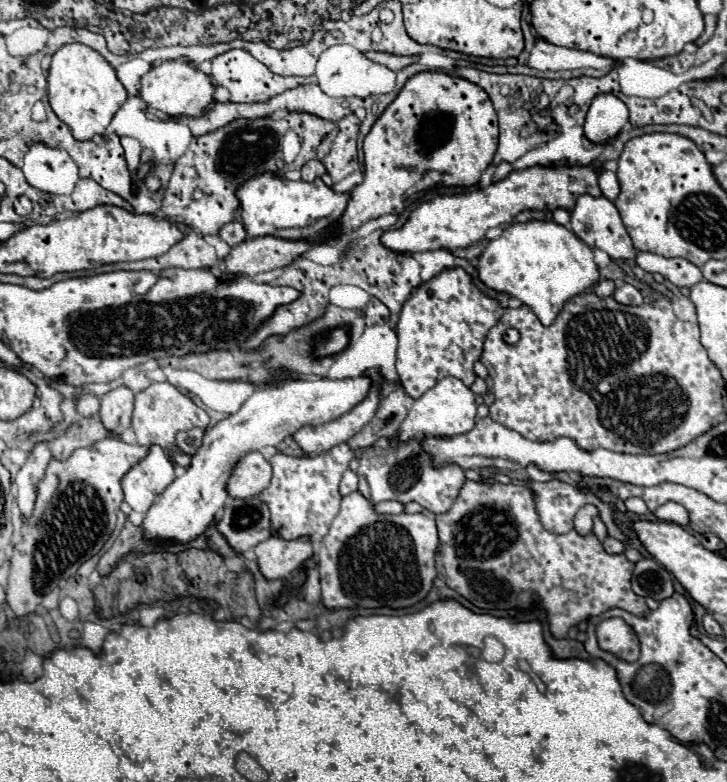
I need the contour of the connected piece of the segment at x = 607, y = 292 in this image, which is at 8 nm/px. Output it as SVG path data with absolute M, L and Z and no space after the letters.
M602 280L602 282L598 282L598 284L594 286L594 294L596 294L596 296L600 296L600 298L612 296L612 294L614 294L614 290L616 290L614 280Z

